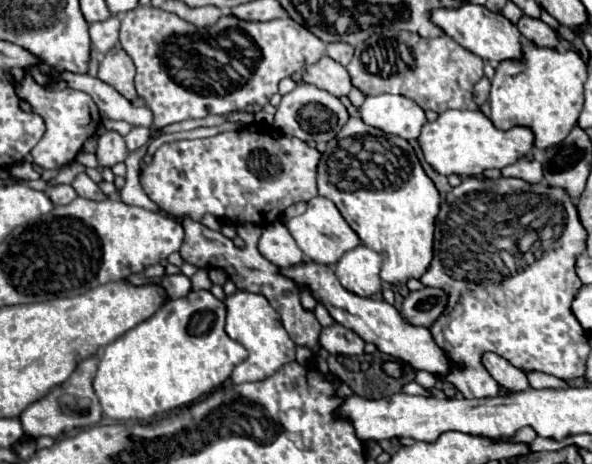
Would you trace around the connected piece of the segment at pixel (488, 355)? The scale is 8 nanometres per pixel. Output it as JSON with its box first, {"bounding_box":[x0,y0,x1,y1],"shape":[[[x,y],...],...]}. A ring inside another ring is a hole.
{"bounding_box":[481,352,529,392],"shape":[[[485,352],[481,362],[487,368],[487,372],[497,380],[497,384],[503,386],[507,392],[521,392],[521,390],[529,388],[525,374],[519,368],[511,366],[505,358],[501,358],[493,352]]]}

